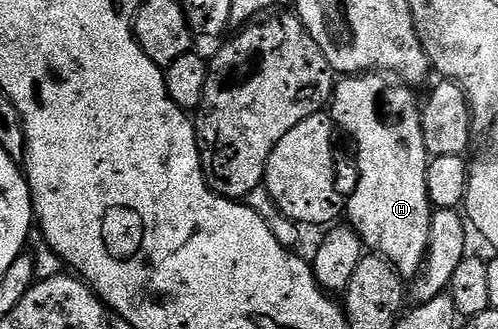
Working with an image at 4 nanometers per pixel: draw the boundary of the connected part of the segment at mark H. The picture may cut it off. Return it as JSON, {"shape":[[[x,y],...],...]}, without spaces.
{"shape":[[[377,72],[342,77],[333,87],[331,117],[338,131],[346,130],[353,137],[353,146],[357,149],[357,183],[353,186],[353,195],[347,198],[348,225],[360,236],[366,251],[384,258],[402,279],[412,280],[422,271],[428,246],[431,207],[426,196],[425,173],[431,155],[425,150],[421,110],[419,102],[413,99],[414,93],[385,78],[388,77]]]}

